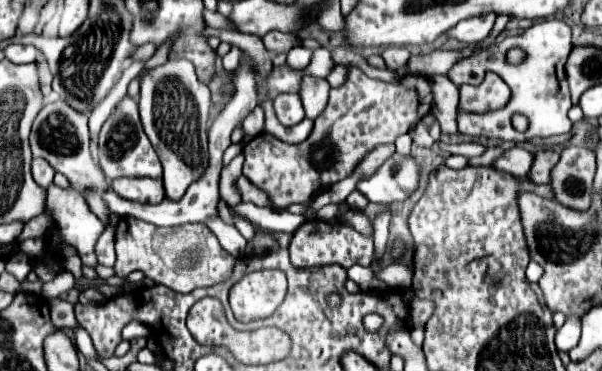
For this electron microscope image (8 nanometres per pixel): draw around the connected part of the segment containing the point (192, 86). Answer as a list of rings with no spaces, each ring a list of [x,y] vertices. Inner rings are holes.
[[[172,59],[160,67],[146,71],[140,77],[140,121],[148,139],[152,141],[160,163],[164,167],[162,179],[168,199],[180,199],[190,183],[198,181],[208,163],[208,115],[210,115],[210,91],[196,77],[194,65],[184,59]]]

